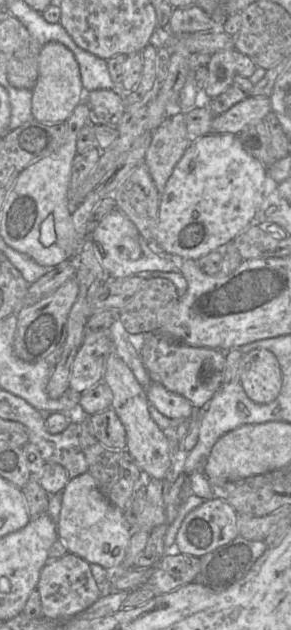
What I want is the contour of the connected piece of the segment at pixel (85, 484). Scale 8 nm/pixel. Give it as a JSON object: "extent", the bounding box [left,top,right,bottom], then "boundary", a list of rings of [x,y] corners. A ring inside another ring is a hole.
{"extent":[57,471,133,569],"boundary":[[[87,471],[69,479],[62,491],[57,533],[68,552],[108,569],[123,562],[133,529],[126,521],[123,509],[112,504],[100,492],[94,477]]]}

